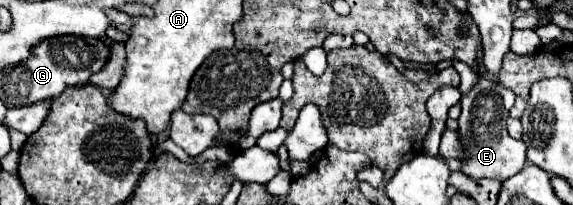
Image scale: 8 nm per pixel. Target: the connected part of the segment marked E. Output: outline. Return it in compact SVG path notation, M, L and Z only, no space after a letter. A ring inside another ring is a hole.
M482 76L480 82L470 90L468 96L460 100L462 114L458 118L458 134L462 144L464 158L460 172L472 180L492 178L492 180L508 180L526 164L526 144L522 140L510 138L506 132L506 118L508 110L514 106L514 94L508 88L502 88L494 78ZM500 126L500 138L498 138Z

